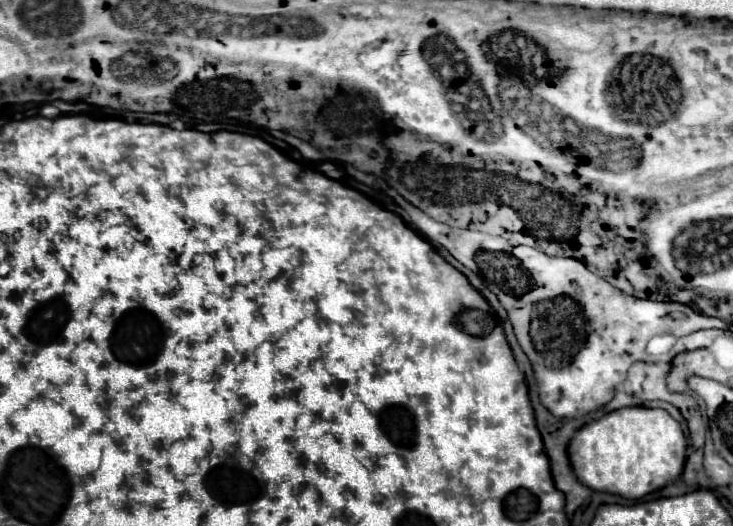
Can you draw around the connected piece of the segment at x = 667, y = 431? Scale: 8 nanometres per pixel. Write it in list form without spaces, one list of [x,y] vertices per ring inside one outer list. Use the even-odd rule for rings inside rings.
[[[637,406],[613,410],[583,426],[569,444],[569,460],[585,486],[633,500],[673,482],[683,470],[685,450],[685,434],[667,410]]]

